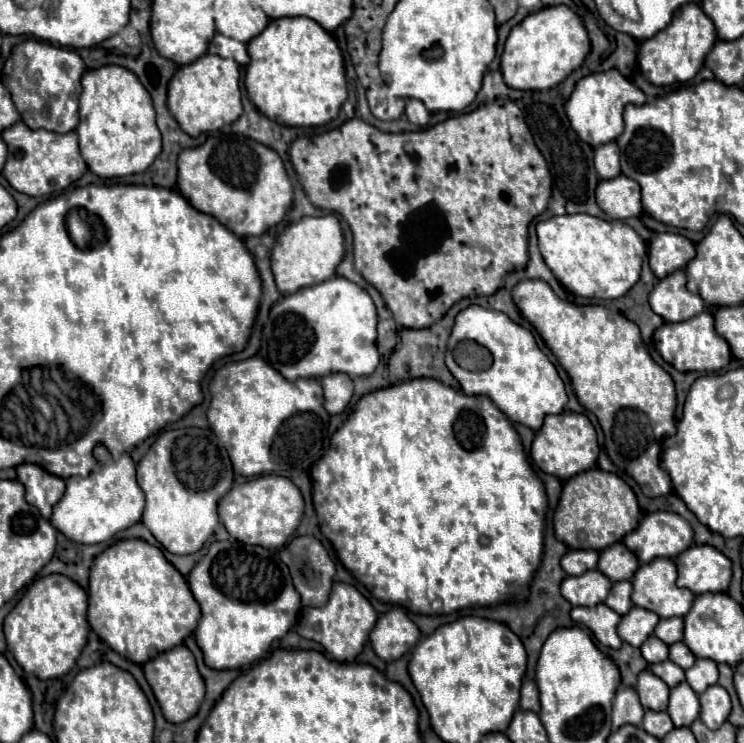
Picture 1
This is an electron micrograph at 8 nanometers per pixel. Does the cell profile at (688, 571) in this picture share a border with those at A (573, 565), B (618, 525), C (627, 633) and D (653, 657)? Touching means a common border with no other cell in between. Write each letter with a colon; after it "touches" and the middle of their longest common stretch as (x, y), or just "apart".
A: apart
B: apart
C: apart
D: apart

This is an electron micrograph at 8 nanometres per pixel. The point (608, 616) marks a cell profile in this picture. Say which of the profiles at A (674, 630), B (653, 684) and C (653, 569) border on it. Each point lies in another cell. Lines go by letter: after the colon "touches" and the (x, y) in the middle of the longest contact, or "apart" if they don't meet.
A: apart
B: apart
C: apart

